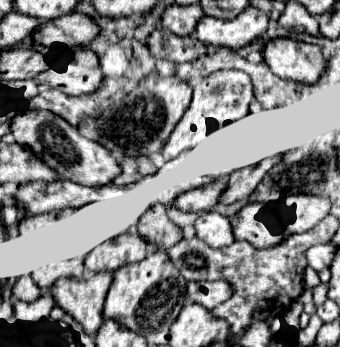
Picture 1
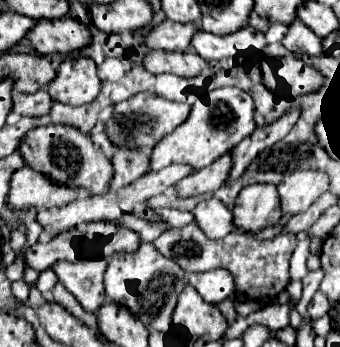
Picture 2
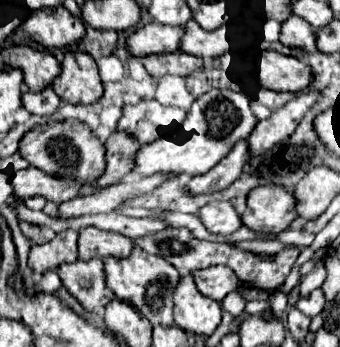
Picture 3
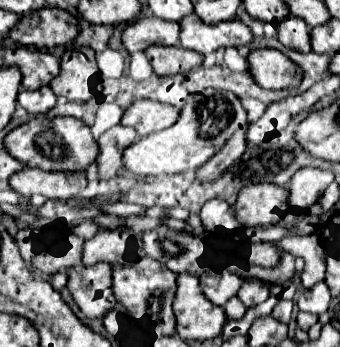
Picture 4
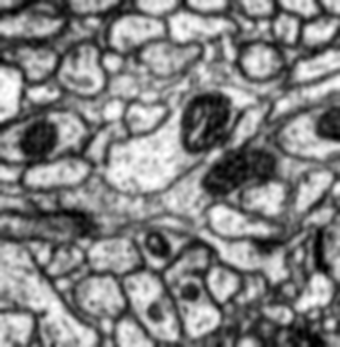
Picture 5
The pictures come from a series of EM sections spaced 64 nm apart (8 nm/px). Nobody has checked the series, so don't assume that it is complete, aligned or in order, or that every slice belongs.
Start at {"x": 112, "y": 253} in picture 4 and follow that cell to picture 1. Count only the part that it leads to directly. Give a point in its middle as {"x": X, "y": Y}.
{"x": 127, "y": 248}

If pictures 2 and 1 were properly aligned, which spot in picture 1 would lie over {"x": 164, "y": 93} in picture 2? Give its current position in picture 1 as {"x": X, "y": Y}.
{"x": 165, "y": 82}

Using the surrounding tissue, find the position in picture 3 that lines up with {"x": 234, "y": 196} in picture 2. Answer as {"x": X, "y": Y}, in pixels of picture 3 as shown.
{"x": 242, "y": 199}

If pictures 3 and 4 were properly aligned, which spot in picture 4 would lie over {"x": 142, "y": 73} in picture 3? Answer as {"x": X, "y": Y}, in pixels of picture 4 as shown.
{"x": 143, "y": 70}

